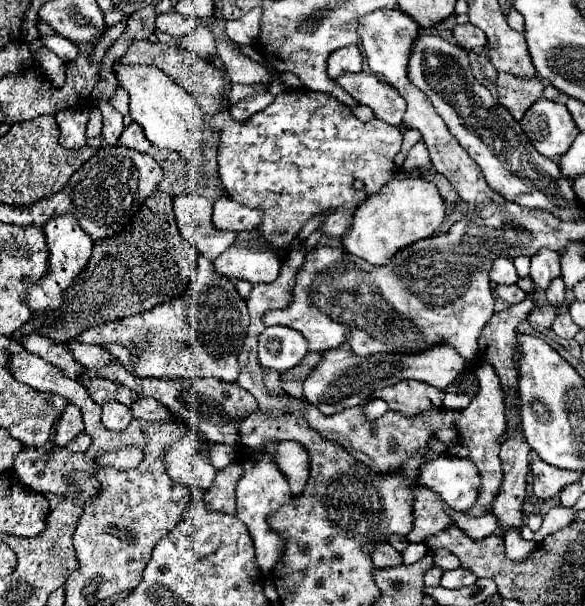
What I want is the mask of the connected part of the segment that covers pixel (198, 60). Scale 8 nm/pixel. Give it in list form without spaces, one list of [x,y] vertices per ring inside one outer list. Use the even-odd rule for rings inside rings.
[[[135,40],[129,46],[129,50],[125,52],[125,56],[121,58],[121,64],[125,64],[125,66],[145,64],[145,66],[159,68],[169,78],[173,78],[175,84],[179,84],[181,88],[185,88],[189,92],[189,96],[199,104],[203,114],[215,114],[217,110],[221,110],[229,104],[229,88],[231,86],[225,84],[223,70],[217,68],[213,62],[209,62],[209,60],[205,60],[193,52],[171,48],[167,44],[151,44],[149,40]]]

